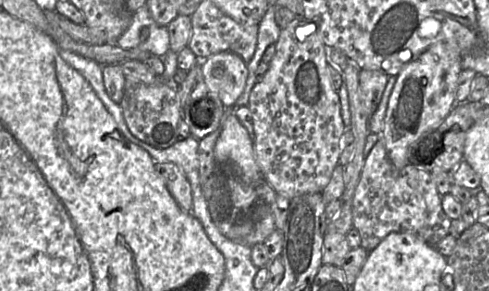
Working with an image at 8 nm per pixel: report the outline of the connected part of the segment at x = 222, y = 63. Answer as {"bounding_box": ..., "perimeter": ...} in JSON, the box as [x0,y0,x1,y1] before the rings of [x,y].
{"bounding_box":[200,51,248,108],"perimeter":[[[224,51],[200,60],[205,83],[215,91],[226,108],[235,107],[248,78],[247,63],[233,52]]]}

